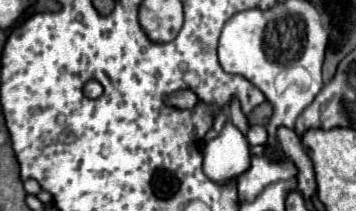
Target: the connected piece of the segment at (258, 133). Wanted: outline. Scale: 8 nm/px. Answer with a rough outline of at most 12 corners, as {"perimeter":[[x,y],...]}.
{"perimeter":[[251,126],[249,144],[265,144],[267,140],[263,126]]}

